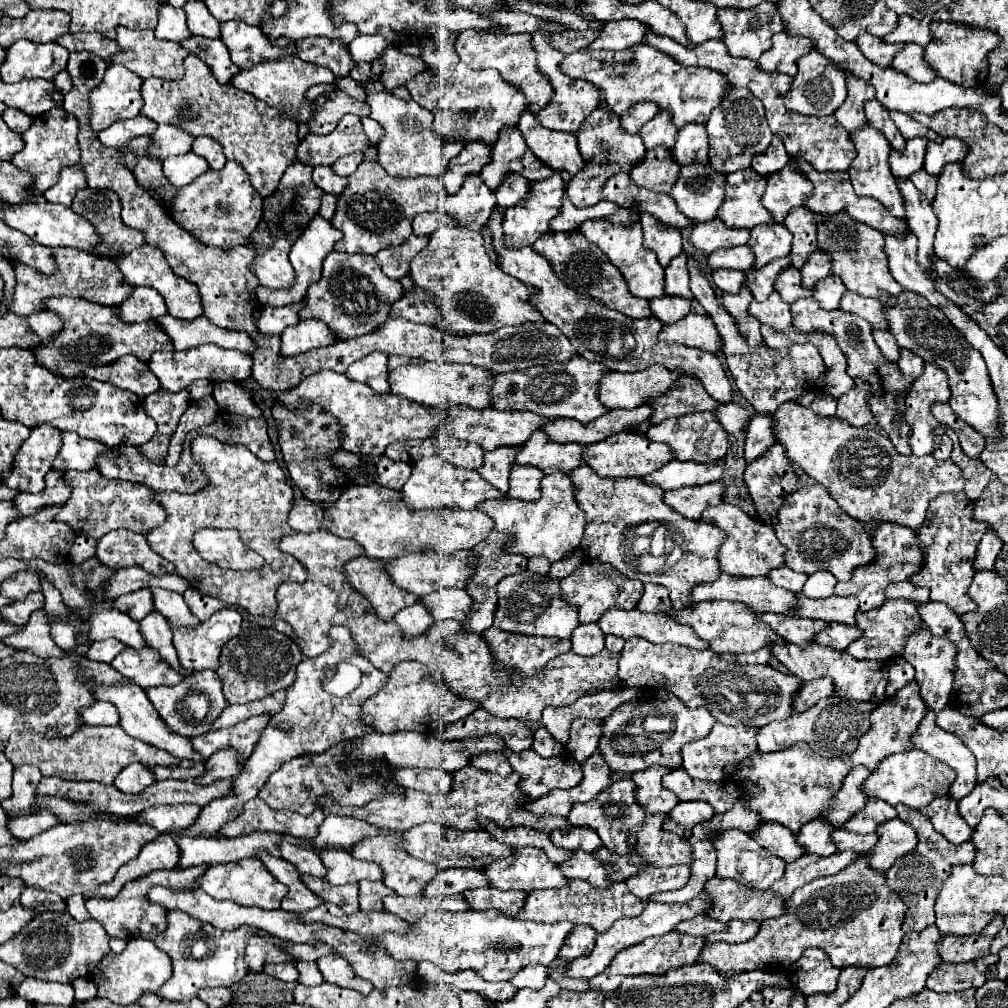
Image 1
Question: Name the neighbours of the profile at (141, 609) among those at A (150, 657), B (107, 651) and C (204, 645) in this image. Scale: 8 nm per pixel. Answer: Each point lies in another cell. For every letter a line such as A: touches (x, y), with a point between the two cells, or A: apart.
A: apart
B: apart
C: apart

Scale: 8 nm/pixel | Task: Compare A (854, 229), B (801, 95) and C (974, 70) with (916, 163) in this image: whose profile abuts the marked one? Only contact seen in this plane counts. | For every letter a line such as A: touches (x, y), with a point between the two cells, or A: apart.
A: apart
B: apart
C: apart

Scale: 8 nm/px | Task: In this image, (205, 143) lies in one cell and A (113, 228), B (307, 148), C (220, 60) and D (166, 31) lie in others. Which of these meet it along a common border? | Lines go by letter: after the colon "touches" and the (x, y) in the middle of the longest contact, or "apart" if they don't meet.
A: apart
B: apart
C: apart
D: apart

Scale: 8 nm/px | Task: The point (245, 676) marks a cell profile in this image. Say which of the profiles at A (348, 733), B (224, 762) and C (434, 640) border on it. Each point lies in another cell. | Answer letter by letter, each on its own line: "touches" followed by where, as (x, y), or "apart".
A: touches (295, 673)
B: apart
C: touches (299, 648)

